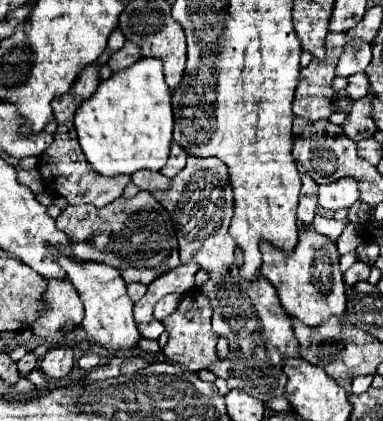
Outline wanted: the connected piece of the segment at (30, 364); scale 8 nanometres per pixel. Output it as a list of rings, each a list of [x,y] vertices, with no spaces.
[[[27,352],[19,362],[17,362],[17,368],[19,368],[19,374],[21,376],[25,376],[27,372],[31,372],[31,370],[35,370],[37,368],[37,362],[39,362],[39,358],[37,358],[37,354],[35,352]]]

